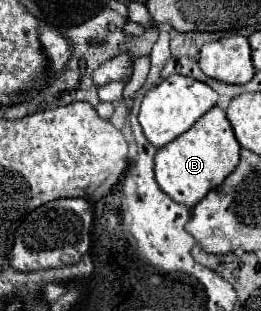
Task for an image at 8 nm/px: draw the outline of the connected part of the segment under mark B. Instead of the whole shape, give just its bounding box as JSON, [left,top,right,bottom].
[156,106,240,208]

